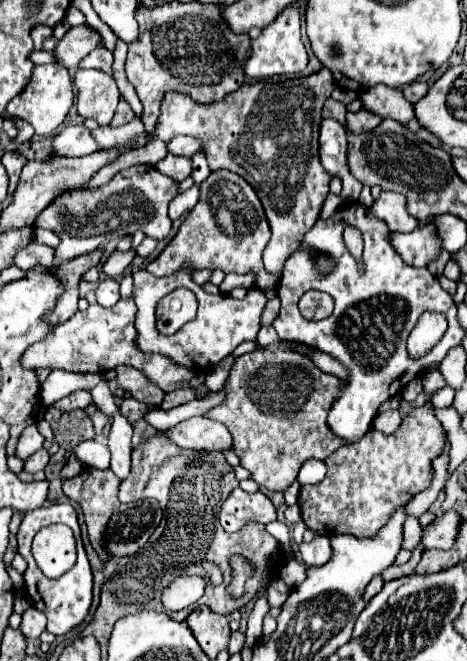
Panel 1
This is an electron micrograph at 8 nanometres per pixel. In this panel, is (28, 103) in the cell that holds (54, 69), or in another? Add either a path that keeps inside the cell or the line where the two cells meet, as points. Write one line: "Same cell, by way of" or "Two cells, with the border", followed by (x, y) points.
Same cell, by way of (44, 82), (43, 101)

